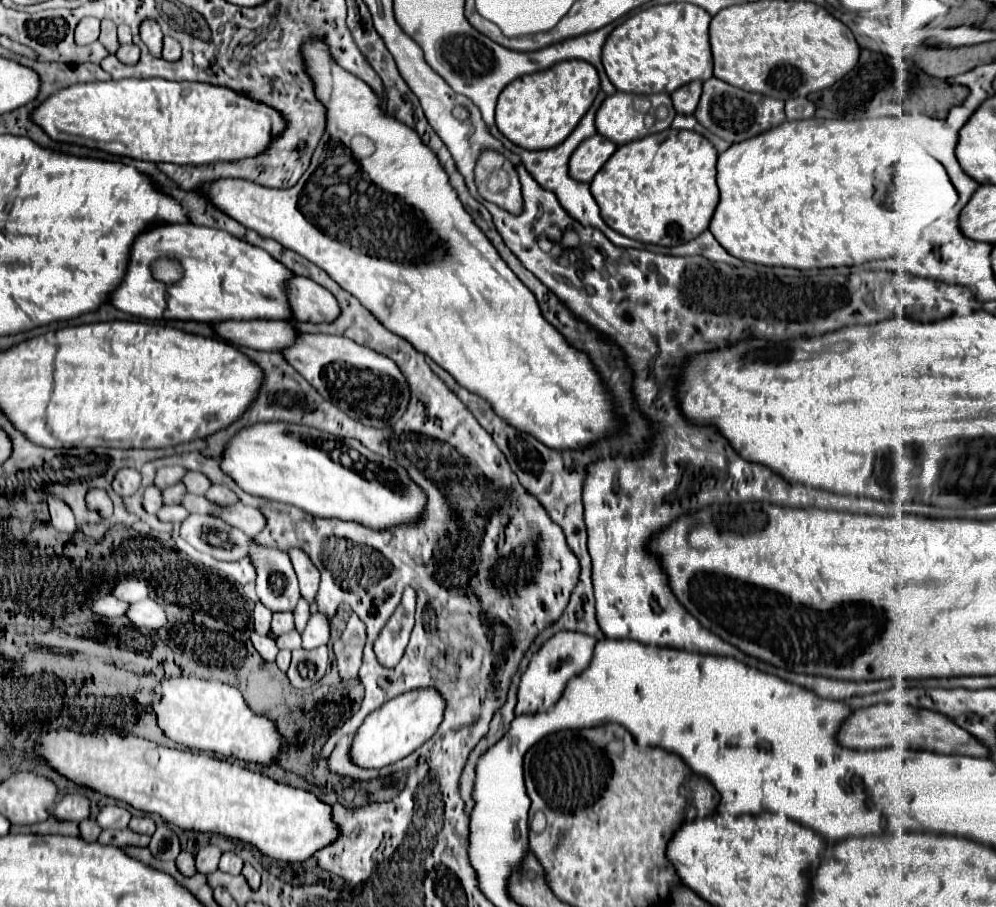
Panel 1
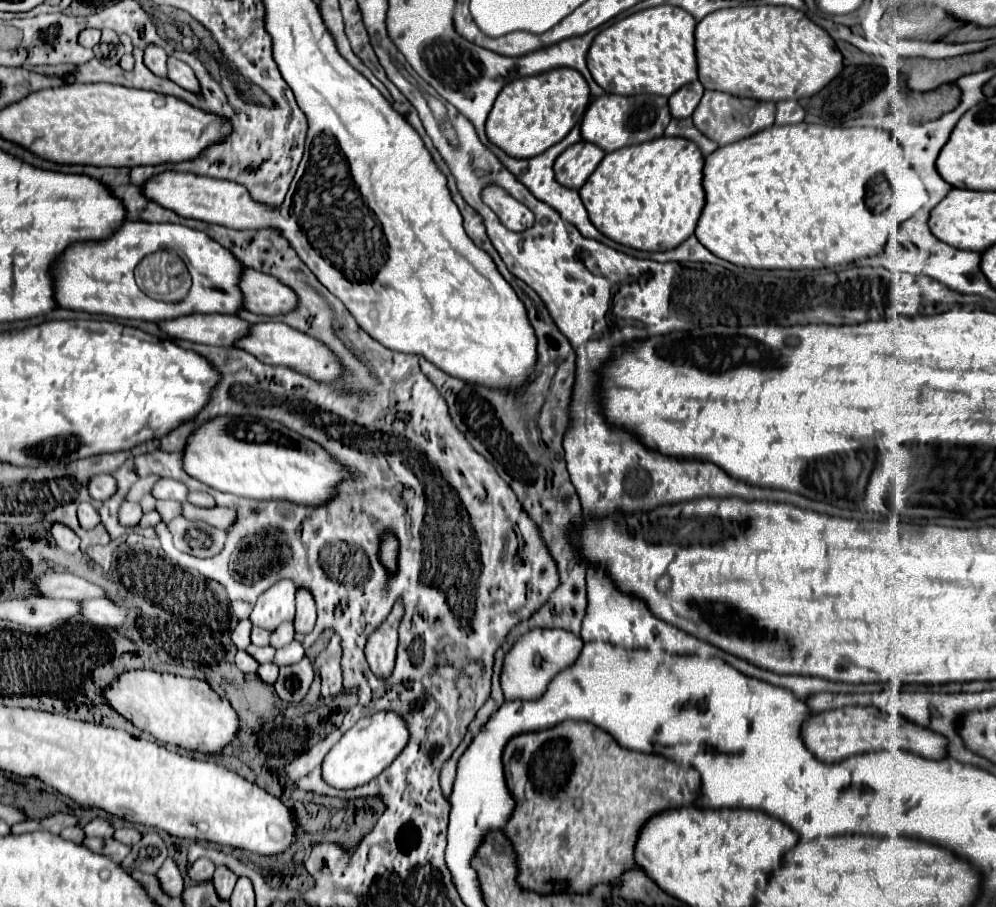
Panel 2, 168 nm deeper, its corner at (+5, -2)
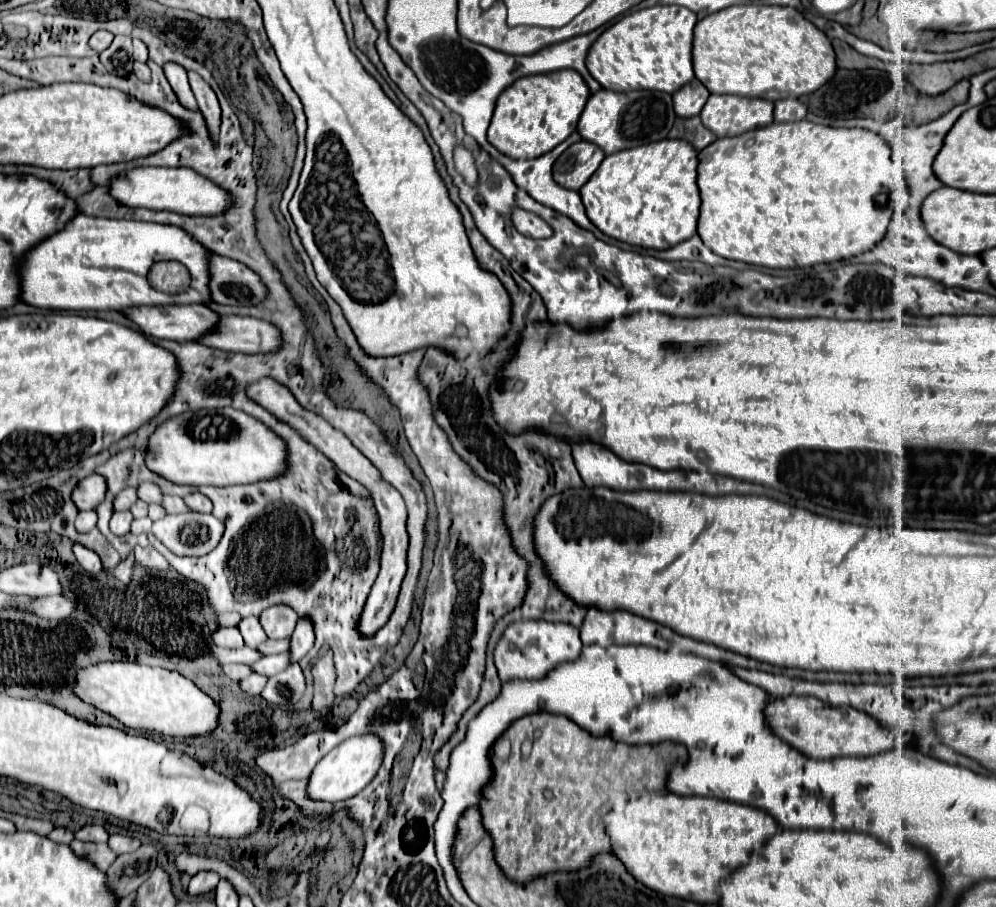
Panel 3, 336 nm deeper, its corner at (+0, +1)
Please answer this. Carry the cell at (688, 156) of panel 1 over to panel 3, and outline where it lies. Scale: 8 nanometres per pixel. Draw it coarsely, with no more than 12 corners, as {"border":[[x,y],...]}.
{"border":[[697,150],[607,156],[579,190],[607,236],[667,250],[697,232]]}

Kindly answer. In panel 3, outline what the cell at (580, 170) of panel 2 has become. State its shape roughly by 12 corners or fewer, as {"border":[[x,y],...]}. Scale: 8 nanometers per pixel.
{"border":[[581,140],[553,164],[553,178],[579,190],[605,154]]}

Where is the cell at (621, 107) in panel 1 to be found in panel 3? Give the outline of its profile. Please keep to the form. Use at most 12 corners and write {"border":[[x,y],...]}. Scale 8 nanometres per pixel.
{"border":[[667,92],[591,94],[577,132],[605,154],[667,138]]}

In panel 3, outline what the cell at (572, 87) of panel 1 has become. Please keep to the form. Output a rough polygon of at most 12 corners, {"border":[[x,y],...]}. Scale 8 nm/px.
{"border":[[575,70],[523,76],[487,138],[537,158],[577,128],[589,86]]}

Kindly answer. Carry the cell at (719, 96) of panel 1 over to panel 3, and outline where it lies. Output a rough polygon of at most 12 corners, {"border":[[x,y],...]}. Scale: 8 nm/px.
{"border":[[711,94],[699,116],[719,138],[769,126],[775,104]]}

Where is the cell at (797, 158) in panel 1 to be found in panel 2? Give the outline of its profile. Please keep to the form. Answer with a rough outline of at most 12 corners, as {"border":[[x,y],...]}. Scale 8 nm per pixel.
{"border":[[874,127],[704,159],[698,241],[752,269],[880,255],[928,201]]}

